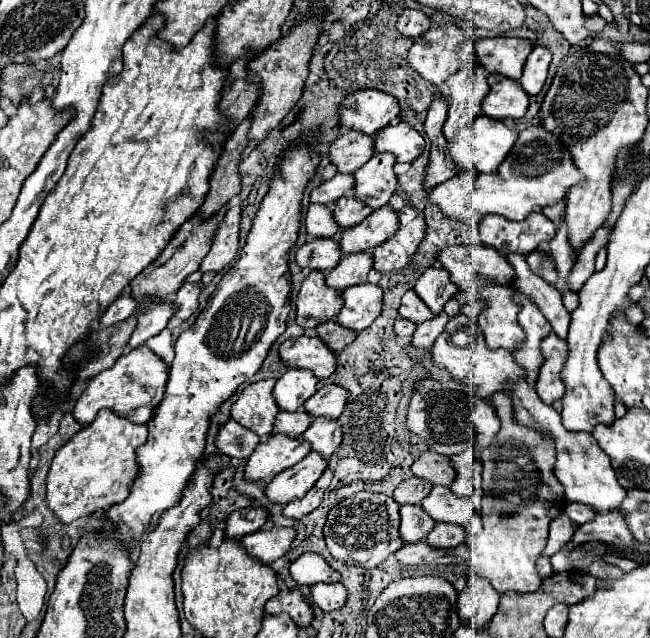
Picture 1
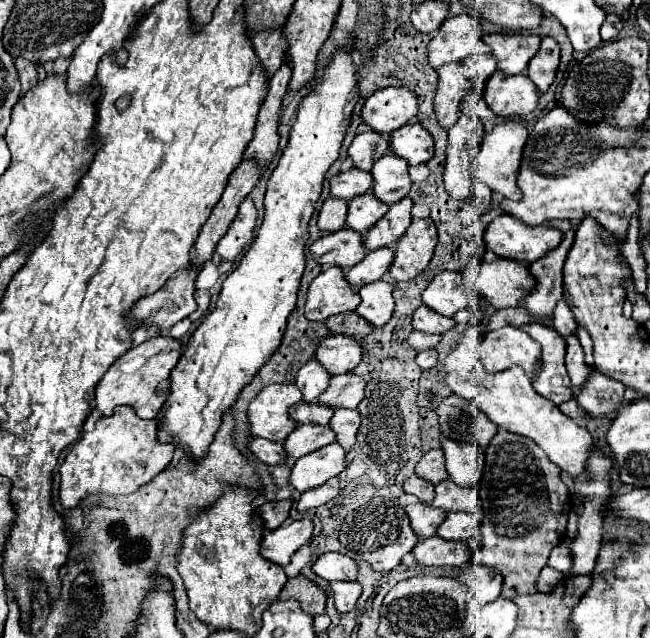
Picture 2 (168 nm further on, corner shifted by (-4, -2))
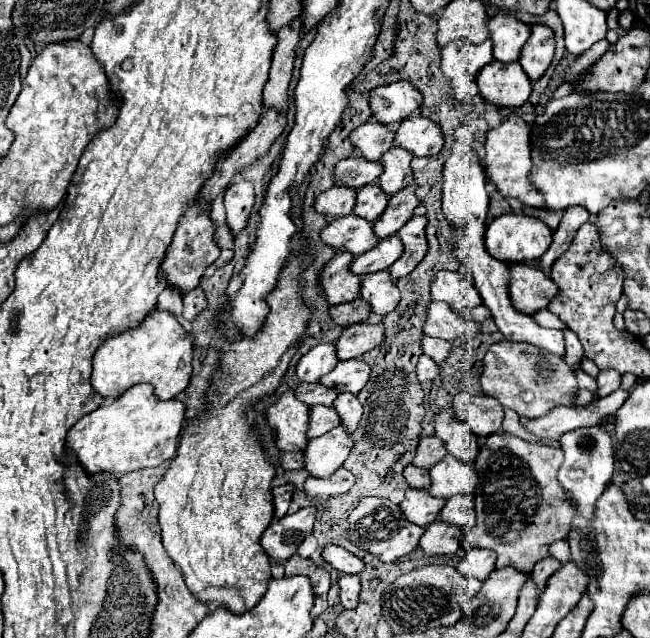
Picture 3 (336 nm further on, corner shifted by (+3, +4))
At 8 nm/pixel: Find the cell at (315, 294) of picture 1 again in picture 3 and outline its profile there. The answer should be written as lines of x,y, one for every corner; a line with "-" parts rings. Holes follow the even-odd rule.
337,253
319,273
319,285
329,305
347,303
359,297
361,279
349,271
351,259
351,253

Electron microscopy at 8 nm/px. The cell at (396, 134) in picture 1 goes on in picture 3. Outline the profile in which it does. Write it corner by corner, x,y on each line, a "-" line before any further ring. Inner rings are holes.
407,117
395,131
395,143
415,157
437,155
443,147
443,135
439,125
425,117

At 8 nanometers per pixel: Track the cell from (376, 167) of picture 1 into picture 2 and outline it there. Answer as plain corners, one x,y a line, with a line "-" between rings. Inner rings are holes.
386,153
382,159
378,159
370,173
374,177
372,193
386,205
394,205
404,199
412,187
408,161
394,153

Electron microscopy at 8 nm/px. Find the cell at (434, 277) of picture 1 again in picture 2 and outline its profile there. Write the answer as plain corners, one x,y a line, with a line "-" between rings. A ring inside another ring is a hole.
442,271
442,275
436,275
422,293
422,301
426,307
448,317
470,305
466,285
460,273
454,271

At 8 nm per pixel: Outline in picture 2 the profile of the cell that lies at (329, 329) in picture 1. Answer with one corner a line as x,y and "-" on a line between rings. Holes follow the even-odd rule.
350,311
350,313
340,313
334,315
332,319
326,321
328,329
332,333
342,333
342,335
350,335
354,339
364,339
374,327
370,327
370,323
366,319
362,319
358,313

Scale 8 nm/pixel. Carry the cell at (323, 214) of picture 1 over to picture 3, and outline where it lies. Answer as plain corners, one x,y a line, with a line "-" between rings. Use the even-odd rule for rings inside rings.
333,185
331,189
323,191
319,197
315,197
315,211
325,215
327,219
335,219
341,215
349,215
355,207
355,189

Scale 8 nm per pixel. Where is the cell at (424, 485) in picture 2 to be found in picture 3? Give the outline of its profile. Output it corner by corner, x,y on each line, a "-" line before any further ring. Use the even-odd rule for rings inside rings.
407,465
403,471
403,477
407,479
411,489
429,489
431,479
429,479
429,469
421,469
415,465

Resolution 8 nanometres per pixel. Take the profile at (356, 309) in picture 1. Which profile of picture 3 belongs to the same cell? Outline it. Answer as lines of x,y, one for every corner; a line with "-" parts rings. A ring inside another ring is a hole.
377,271
363,279
361,299
371,305
371,311
377,315
391,313
399,303
399,289
389,277
389,271

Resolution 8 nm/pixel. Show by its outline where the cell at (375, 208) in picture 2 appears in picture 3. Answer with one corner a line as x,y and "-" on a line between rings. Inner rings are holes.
371,183
371,185
361,187
357,191
357,201
355,201
353,215
363,217
363,219
373,223
385,211
387,203
389,203
389,195
379,185

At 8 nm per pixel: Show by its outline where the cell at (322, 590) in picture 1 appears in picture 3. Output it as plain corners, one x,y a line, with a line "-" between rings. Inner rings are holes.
343,575
339,579
339,599
341,599
341,605
345,609
353,609
357,605
357,597
359,597
359,577
357,575

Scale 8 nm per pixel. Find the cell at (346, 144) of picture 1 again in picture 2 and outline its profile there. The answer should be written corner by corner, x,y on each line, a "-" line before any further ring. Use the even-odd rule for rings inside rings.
366,131
366,133
358,133
348,149
348,155
350,159
354,161
354,165
358,169
364,169
364,171
370,171
372,165
382,157
386,155
390,149
390,141
386,135
380,135
380,133
374,133
374,131

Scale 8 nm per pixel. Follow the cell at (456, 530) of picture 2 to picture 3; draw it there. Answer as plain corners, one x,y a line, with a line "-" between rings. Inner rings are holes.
455,495
447,499
441,515
441,521
461,527
463,531
471,529
475,525
475,509
473,509
473,497
471,495

